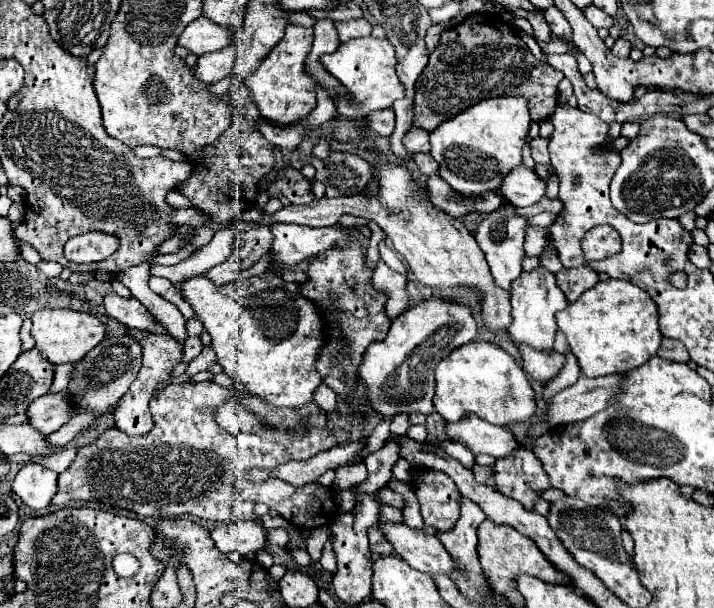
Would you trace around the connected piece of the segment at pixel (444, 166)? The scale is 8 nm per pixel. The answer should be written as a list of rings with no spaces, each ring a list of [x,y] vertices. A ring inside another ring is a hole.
[[[499,96],[481,100],[463,110],[457,118],[443,122],[431,134],[431,156],[441,168],[441,178],[459,194],[481,196],[499,188],[503,178],[521,164],[523,144],[531,126],[529,106],[525,98]]]

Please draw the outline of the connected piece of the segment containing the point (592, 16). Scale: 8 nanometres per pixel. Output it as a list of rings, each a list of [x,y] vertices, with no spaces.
[[[589,6],[589,10],[583,12],[585,18],[595,26],[595,28],[611,28],[613,26],[613,18],[609,14],[605,14],[603,10],[599,10],[597,6]]]

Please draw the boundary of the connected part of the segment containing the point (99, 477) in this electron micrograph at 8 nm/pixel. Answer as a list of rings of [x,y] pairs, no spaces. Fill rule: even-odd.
[[[171,382],[151,400],[151,414],[155,428],[147,436],[133,438],[111,428],[91,446],[79,448],[75,460],[57,478],[59,490],[51,504],[63,508],[77,500],[99,500],[135,512],[137,516],[195,516],[231,522],[239,518],[239,502],[245,500],[241,486],[247,484],[247,488],[255,488],[245,480],[251,468],[273,470],[291,460],[307,460],[337,444],[337,436],[327,428],[325,412],[315,402],[299,408],[279,408],[257,396],[237,394],[237,390],[223,388],[215,382]],[[237,396],[260,421],[279,429],[303,424],[309,428],[307,434],[289,442],[289,446],[264,441],[258,435],[235,438],[215,422],[215,410]]]

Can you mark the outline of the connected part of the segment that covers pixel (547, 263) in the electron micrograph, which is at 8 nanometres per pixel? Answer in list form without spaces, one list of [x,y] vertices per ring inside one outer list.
[[[551,244],[541,254],[541,266],[547,268],[549,272],[553,272],[553,274],[557,274],[559,270],[563,270],[563,264],[561,264],[561,260],[557,256],[557,250]]]

